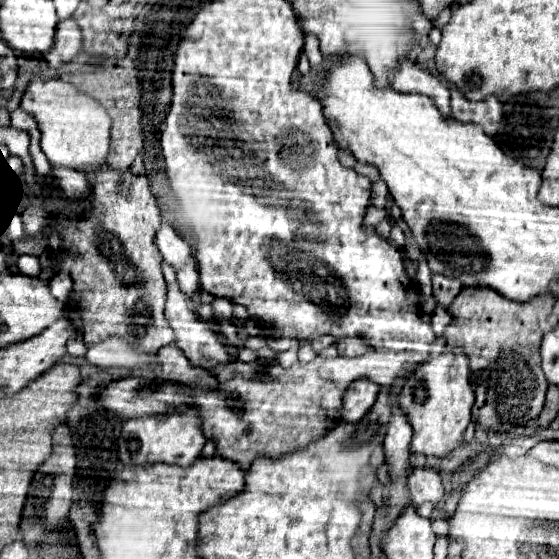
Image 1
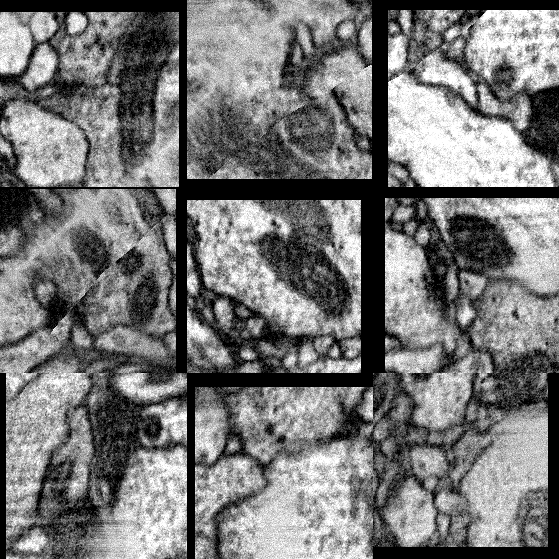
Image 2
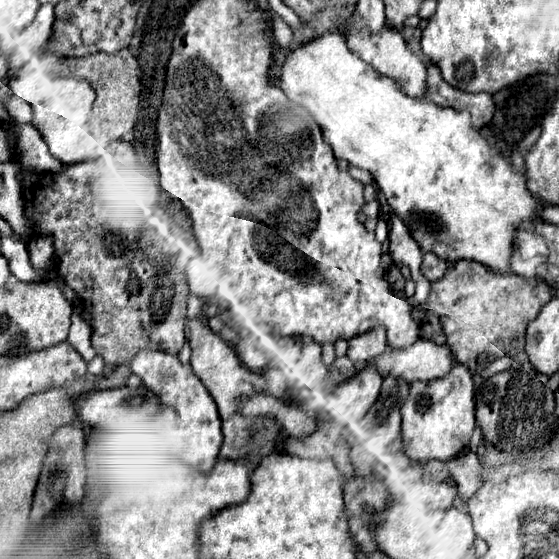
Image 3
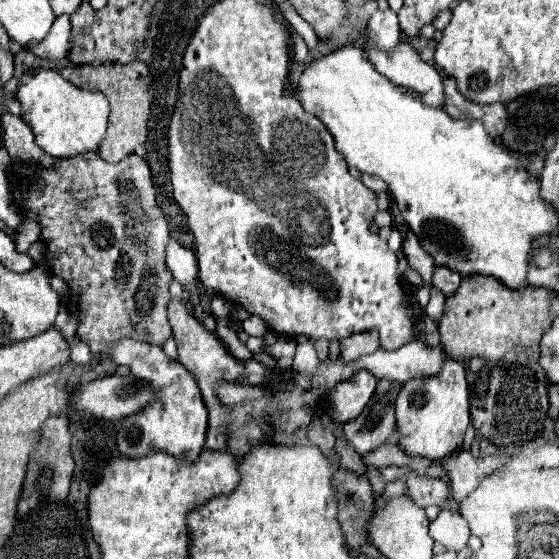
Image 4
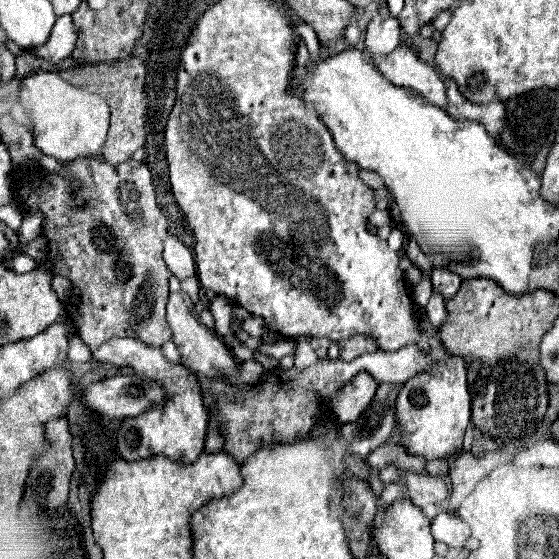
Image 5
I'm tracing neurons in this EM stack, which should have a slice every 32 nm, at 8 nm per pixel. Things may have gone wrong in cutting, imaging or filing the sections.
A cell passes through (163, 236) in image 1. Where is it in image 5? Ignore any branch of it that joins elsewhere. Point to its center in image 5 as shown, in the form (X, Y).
(178, 256)

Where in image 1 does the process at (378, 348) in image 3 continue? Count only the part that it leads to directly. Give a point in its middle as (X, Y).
(356, 347)

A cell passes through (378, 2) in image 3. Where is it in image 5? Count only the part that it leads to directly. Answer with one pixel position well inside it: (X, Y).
(382, 40)

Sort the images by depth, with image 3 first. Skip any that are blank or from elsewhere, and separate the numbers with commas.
3, 4, 5, 2, 1

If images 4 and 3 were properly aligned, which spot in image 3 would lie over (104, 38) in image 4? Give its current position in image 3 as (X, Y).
(90, 27)

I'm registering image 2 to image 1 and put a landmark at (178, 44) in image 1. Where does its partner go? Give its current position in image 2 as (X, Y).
(156, 70)

